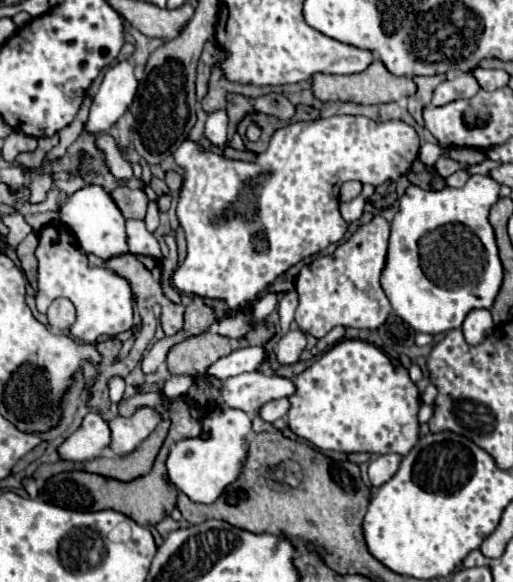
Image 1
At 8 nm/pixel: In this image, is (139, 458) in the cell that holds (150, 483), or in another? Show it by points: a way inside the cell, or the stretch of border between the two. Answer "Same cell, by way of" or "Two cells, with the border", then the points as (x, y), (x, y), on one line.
Two cells, with the border (80, 467), (93, 474), (130, 482), (151, 471), (161, 446), (167, 441)

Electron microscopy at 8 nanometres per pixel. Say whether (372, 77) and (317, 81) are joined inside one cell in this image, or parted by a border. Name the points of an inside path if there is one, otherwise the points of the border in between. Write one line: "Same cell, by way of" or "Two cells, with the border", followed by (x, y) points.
Same cell, by way of (345, 81)

